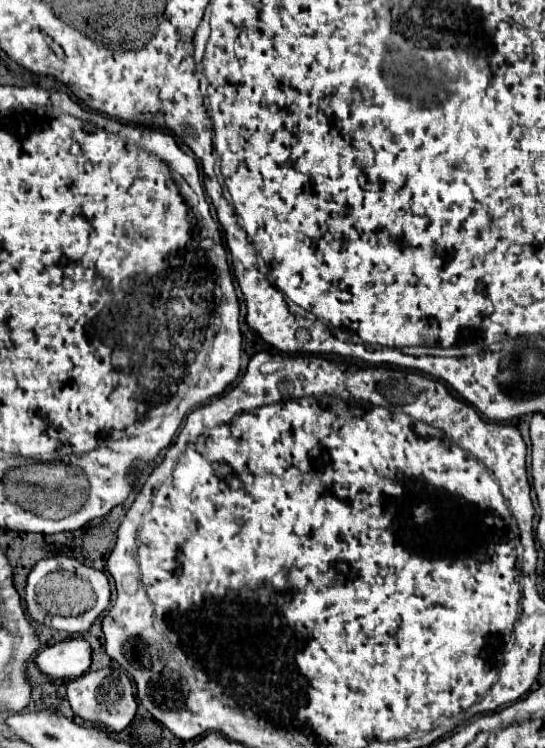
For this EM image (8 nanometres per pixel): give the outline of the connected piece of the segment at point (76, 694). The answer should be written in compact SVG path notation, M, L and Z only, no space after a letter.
M103 668L95 672L85 672L83 676L69 682L67 700L75 716L79 716L83 722L91 722L93 726L103 726L109 732L121 732L123 728L127 728L137 710L133 684L123 668Z

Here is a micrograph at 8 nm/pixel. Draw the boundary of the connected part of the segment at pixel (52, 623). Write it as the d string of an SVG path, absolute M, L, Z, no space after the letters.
M53 556L39 560L29 576L25 586L25 606L29 616L51 630L67 632L71 636L85 634L97 616L107 610L111 602L111 586L103 572L85 566L69 556Z

